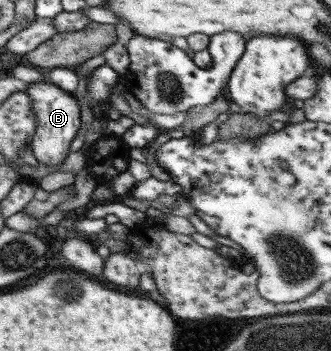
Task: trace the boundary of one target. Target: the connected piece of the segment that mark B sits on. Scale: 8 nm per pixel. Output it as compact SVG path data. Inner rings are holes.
M43 79L39 82L28 83L23 90L31 98L31 110L35 116L34 134L31 138L32 154L37 162L46 166L60 166L60 163L70 154L69 144L81 125L80 109L76 98L71 92L58 88Z

